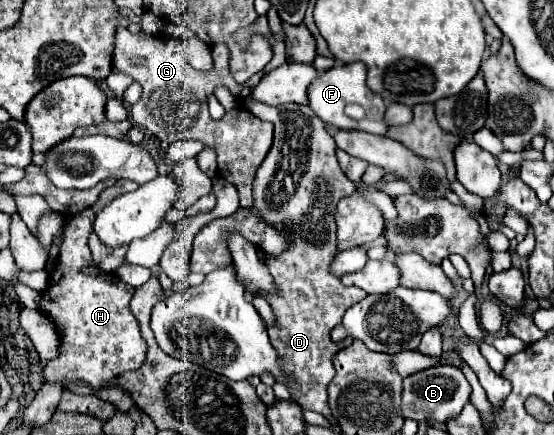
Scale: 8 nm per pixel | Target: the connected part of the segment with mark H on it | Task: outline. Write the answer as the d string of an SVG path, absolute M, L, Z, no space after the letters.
M118 180L112 188L102 192L100 200L92 208L68 220L64 242L60 244L58 264L42 298L42 310L56 326L64 328L64 340L60 340L60 356L54 360L40 360L40 364L44 364L42 376L46 382L60 380L64 386L68 386L74 380L82 380L96 390L102 388L108 378L116 378L128 370L138 370L146 360L146 344L140 336L136 318L132 312L128 312L134 288L122 280L108 282L108 274L86 276L80 272L84 266L92 266L92 254L88 248L92 216L96 216L98 208L112 202L114 196L132 192L136 188L138 184L132 180Z

